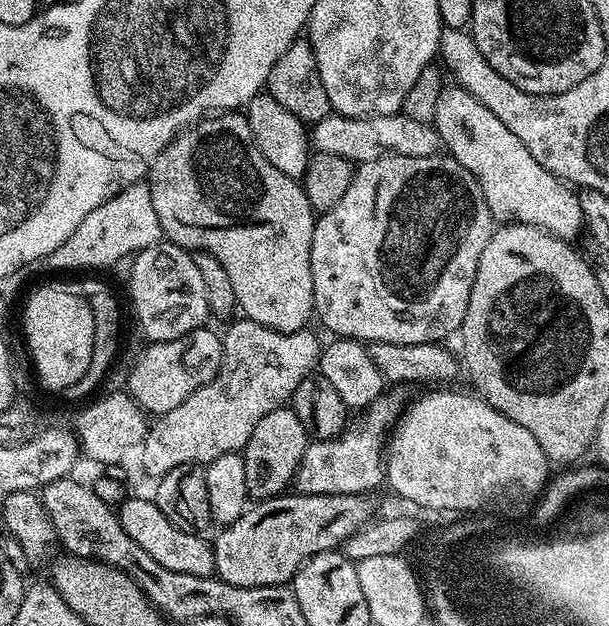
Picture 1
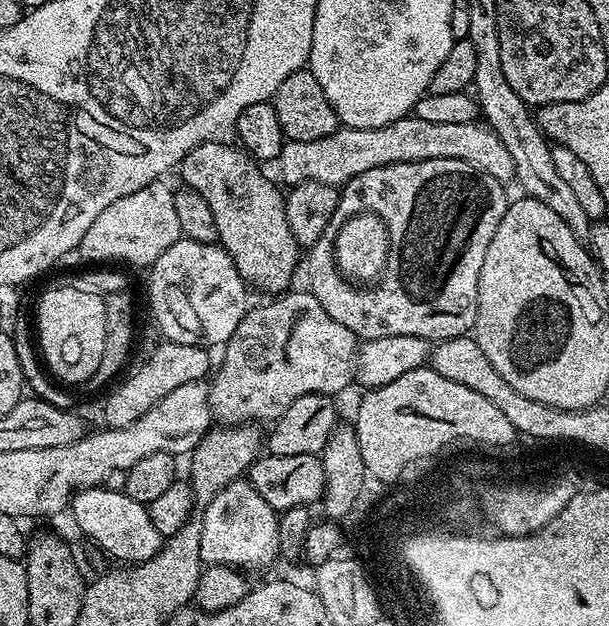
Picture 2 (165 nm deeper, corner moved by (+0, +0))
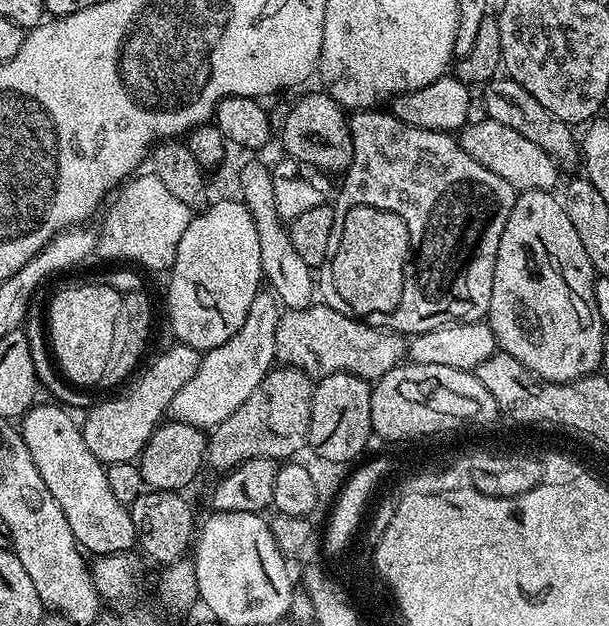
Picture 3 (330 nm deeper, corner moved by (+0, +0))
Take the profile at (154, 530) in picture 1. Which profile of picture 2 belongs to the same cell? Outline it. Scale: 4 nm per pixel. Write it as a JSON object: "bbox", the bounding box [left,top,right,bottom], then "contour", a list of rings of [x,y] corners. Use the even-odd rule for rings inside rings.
{"bbox":[71,486,162,566],"contour":[[[103,486],[83,488],[73,496],[71,512],[81,534],[89,536],[98,547],[113,556],[116,562],[123,562],[128,566],[141,564],[154,558],[154,554],[158,554],[162,546],[162,537],[158,530],[154,530],[154,522],[150,522],[147,507],[123,491],[115,492]]]}

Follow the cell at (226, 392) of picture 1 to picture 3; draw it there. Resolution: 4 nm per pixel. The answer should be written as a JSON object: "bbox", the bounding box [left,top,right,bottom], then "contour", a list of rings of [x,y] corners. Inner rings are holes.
{"bbox":[276,302,408,382],"contour":[[[323,302],[285,311],[276,331],[276,360],[289,368],[300,368],[313,378],[349,372],[375,382],[397,368],[405,359],[407,350],[408,340],[401,333],[389,327],[377,327],[371,322],[355,320]]]}

